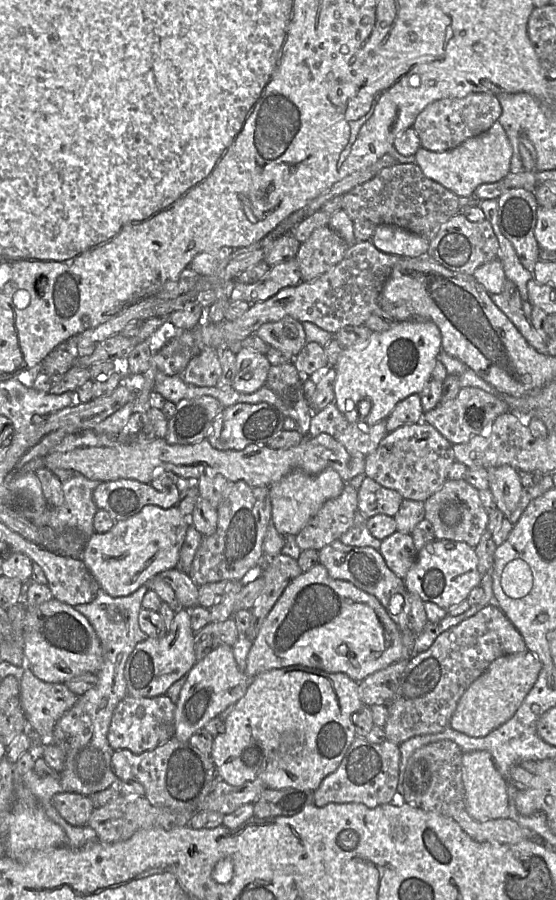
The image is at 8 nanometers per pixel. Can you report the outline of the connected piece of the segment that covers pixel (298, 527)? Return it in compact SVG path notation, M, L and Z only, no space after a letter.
M331 468L317 475L309 475L300 470L294 470L280 481L269 487L272 505L271 522L282 535L298 534L317 514L325 502L338 497L345 486L340 475Z

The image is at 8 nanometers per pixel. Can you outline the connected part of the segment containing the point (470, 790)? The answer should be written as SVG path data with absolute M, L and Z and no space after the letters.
M474 751L462 755L462 781L466 809L474 820L483 823L509 817L507 784L497 771L489 752Z

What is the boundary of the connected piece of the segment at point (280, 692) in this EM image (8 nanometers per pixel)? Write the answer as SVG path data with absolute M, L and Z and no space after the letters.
M290 666L258 674L251 680L244 696L234 704L233 710L224 721L222 732L214 737L210 757L215 766L217 779L233 786L240 786L247 782L259 782L263 783L267 789L317 790L324 778L337 770L348 748L356 738L354 718L356 713L364 706L359 694L359 684L344 673L328 673L305 666Z

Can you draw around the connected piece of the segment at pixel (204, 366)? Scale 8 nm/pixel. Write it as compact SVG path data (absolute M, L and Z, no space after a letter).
M207 347L199 355L191 359L182 376L186 383L199 387L213 387L222 374L222 367L219 361L220 350Z

